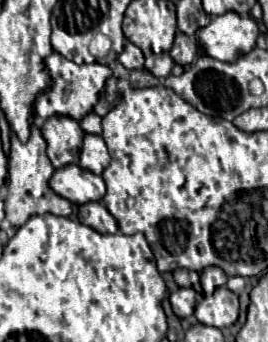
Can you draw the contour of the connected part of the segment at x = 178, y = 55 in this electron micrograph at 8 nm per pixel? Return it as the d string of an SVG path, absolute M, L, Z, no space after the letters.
M177 31L175 33L175 43L173 43L169 55L171 55L171 59L177 65L183 65L183 67L189 65L195 59L195 55L197 55L197 41L195 41L195 37L189 37L189 35Z

